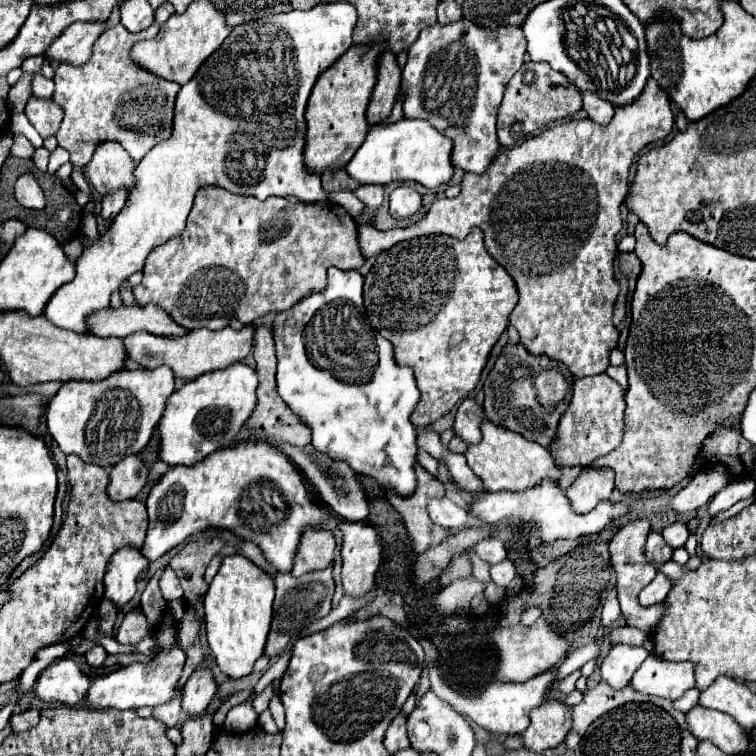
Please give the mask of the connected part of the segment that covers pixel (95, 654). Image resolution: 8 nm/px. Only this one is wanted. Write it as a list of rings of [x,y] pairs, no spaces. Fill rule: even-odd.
[[[94,646],[94,648],[90,648],[90,650],[86,652],[86,662],[88,662],[88,666],[102,666],[104,658],[106,658],[106,652],[104,652],[102,646]]]

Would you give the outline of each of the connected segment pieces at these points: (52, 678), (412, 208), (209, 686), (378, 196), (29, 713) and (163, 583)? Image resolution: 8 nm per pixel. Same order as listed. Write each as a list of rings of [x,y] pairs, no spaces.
[[[62,658],[46,666],[34,684],[36,696],[46,704],[74,706],[84,700],[90,678],[70,658]]]
[[[398,186],[390,194],[390,214],[394,218],[410,218],[422,206],[422,196],[410,186]]]
[[[198,668],[182,688],[182,710],[190,718],[198,718],[216,694],[216,682],[208,668]]]
[[[366,184],[366,186],[360,186],[356,192],[354,192],[356,198],[360,198],[366,208],[370,210],[376,210],[382,206],[382,196],[384,196],[384,188],[382,186],[376,186],[376,184]]]
[[[26,710],[26,712],[20,712],[20,714],[12,714],[10,720],[8,720],[8,726],[12,728],[14,734],[20,734],[20,732],[26,732],[28,728],[36,726],[38,724],[38,718],[40,718],[40,710]]]
[[[170,566],[164,568],[164,574],[160,578],[160,590],[162,590],[164,600],[168,600],[168,602],[182,598],[182,586],[180,586],[180,582]]]

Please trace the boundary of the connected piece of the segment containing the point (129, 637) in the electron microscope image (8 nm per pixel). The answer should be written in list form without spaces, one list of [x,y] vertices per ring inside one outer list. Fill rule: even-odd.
[[[130,610],[124,616],[124,622],[116,634],[116,640],[122,646],[138,646],[146,634],[150,634],[146,616],[140,610]]]

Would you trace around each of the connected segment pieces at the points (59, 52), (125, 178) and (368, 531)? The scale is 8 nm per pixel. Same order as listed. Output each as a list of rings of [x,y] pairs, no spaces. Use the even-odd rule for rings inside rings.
[[[108,20],[74,22],[50,44],[50,48],[46,50],[46,58],[82,66],[84,62],[90,60],[98,36],[108,28],[106,24]]]
[[[102,142],[94,150],[92,160],[84,168],[84,178],[98,196],[110,194],[118,188],[134,186],[136,162],[126,154],[118,142]]]
[[[338,520],[342,530],[342,588],[344,596],[362,598],[374,588],[382,544],[378,532],[364,522]]]

